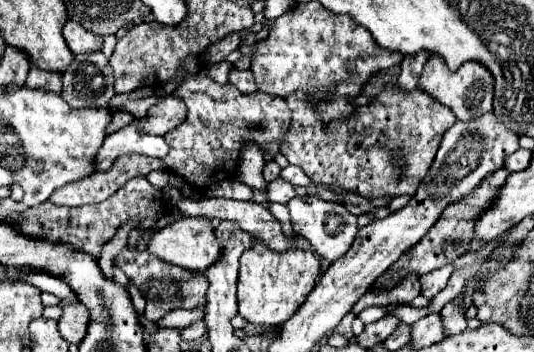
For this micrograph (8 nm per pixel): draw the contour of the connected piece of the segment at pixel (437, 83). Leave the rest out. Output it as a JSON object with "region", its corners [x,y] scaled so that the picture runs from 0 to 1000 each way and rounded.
{"region":[[[805,162],[798,179],[790,219],[783,230],[783,253],[801,264],[809,281],[820,281],[820,293],[843,304],[858,344],[880,344],[895,338],[906,321],[921,315],[921,276],[925,276],[925,224],[918,224],[918,207],[899,179],[869,179],[858,202],[835,202],[828,190],[828,168]]]}

